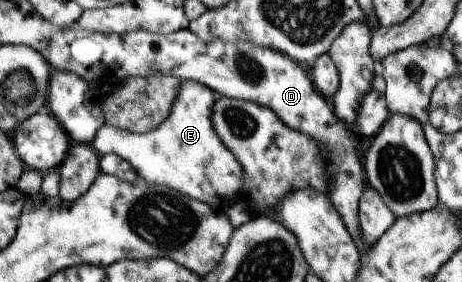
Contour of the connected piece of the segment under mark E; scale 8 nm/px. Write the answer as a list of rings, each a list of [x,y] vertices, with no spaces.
[[[180,80],[170,114],[160,126],[148,132],[134,133],[102,125],[90,145],[99,156],[112,153],[126,160],[133,172],[147,183],[168,186],[210,206],[224,206],[239,198],[242,166],[212,128],[210,112],[214,102],[213,90],[207,86]]]

